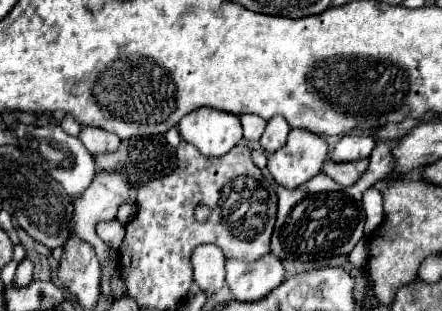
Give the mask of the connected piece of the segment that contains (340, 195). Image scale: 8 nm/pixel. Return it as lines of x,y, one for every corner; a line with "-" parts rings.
396,139
380,141
372,155
370,165
364,175
354,185
338,185
326,173
318,173
310,181
302,183
298,189
276,187
278,193
278,219
272,233
270,253
282,261
318,261
338,255
348,255
354,245
364,237
364,205
362,191
372,187
376,181
386,179
392,173
390,149

